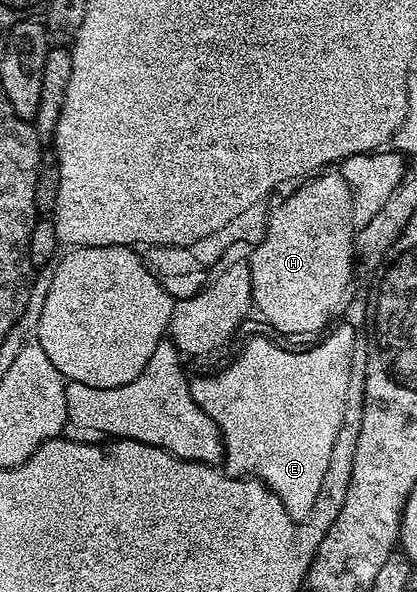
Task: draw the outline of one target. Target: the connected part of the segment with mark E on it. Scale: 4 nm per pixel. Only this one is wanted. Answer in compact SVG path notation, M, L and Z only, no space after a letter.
M334 327L318 348L305 348L302 352L288 352L272 344L272 339L254 335L222 372L214 376L194 375L189 382L195 402L221 432L221 441L225 443L224 475L262 481L279 498L279 502L283 502L287 514L296 524L304 524L313 518L313 507L335 450L335 438L339 438L339 430L343 426L343 410L349 397L348 382L353 369L355 334L353 328L342 327Z

